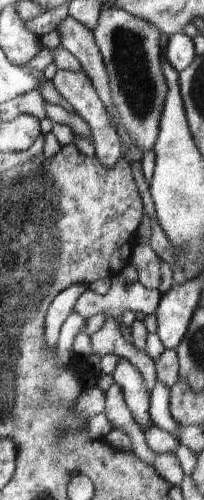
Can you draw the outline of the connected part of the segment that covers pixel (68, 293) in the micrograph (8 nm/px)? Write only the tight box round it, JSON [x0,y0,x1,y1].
[44,284,88,348]

